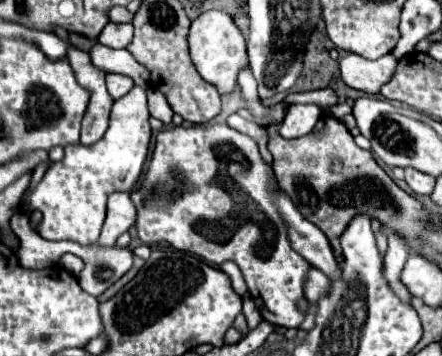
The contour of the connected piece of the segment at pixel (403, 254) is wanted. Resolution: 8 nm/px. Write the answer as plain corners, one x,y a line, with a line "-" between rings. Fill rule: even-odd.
391,231
389,233
389,247
387,247
387,253
385,253
385,265
383,265
383,277
387,279
387,285
389,289
399,297
401,303
405,305
411,305
411,299
413,295
409,293
409,289
403,285
401,281
401,271
403,271
403,263
407,261
407,255
411,253
409,249
409,243
403,235

